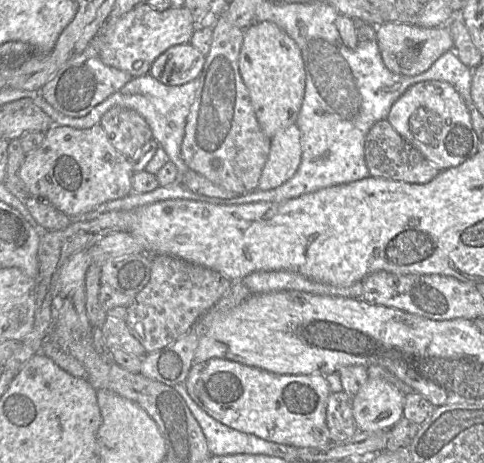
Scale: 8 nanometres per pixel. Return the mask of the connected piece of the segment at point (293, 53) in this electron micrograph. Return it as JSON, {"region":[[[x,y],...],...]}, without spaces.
{"region":[[[270,21],[249,26],[244,31],[238,67],[255,116],[268,138],[296,122],[303,102],[306,74],[301,51],[285,31]]]}

